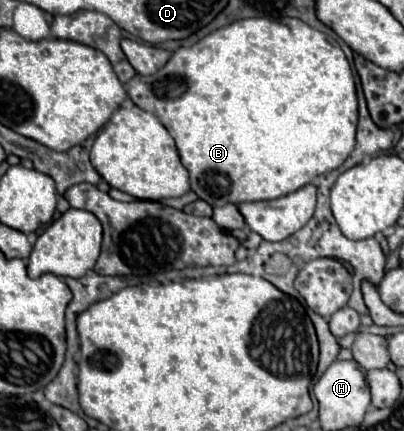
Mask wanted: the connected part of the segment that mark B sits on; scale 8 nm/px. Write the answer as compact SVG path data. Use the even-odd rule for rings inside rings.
M244 18L238 22L231 22L226 26L208 34L200 42L196 42L190 48L178 48L168 64L160 68L156 74L142 76L136 74L130 82L124 84L128 88L128 96L132 102L154 114L164 128L170 132L178 146L180 160L184 168L190 172L190 186L192 190L210 206L224 206L228 202L240 204L240 202L256 202L256 200L272 200L280 198L284 194L290 194L306 184L310 184L314 178L318 178L324 172L330 172L338 168L354 150L354 138L356 138L356 122L358 122L358 100L356 100L356 84L350 70L350 64L338 46L338 42L330 42L326 34L314 30L312 26L304 24L302 20L274 20L274 18Z

